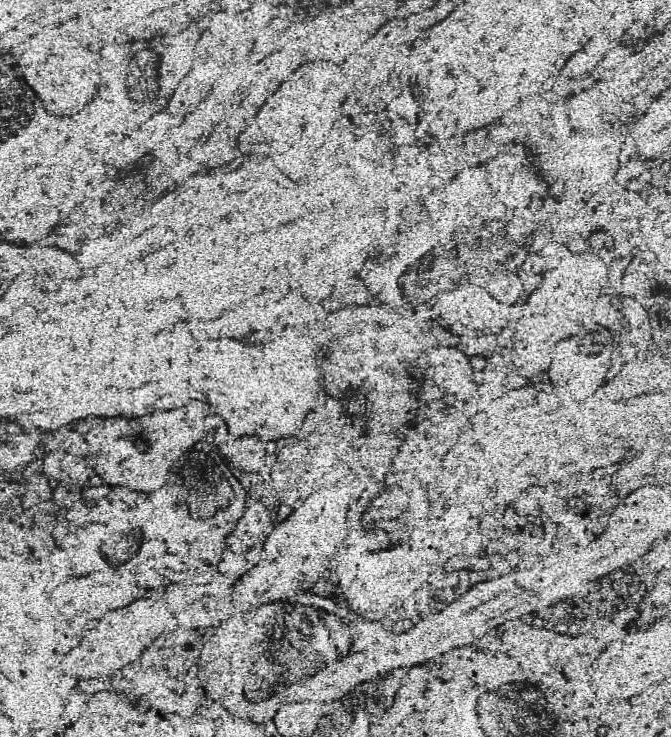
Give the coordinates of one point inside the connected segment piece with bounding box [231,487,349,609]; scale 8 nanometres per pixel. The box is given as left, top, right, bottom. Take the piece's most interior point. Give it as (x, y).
(295, 553)

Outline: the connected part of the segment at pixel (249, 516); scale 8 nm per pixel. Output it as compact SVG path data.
M265 501L251 503L247 507L245 517L227 539L227 549L233 555L243 555L247 547L259 543L265 537L267 527L271 525L271 519L273 519L273 513Z

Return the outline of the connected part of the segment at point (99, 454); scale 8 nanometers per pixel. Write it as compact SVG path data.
M191 401L187 405L151 411L141 419L89 415L77 421L77 431L89 443L91 449L87 453L87 461L93 465L105 487L157 491L163 487L167 469L171 467L173 459L203 435L203 419L203 403Z

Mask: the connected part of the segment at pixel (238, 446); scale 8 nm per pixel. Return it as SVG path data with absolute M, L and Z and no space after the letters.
M221 421L215 429L215 441L223 455L241 471L253 473L265 467L265 449L261 439L253 435L241 435L241 437L231 437L227 431L227 425Z

